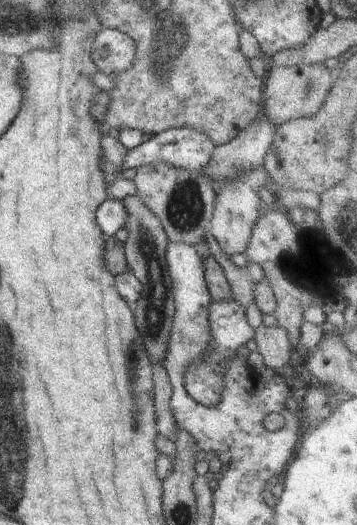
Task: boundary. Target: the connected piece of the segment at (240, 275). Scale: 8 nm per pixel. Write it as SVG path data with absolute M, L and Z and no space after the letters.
M207 235L206 241L209 244L210 254L218 262L224 276L230 285L230 291L232 291L233 299L240 304L240 307L247 311L248 307L254 302L254 291L252 282L249 280L248 272L245 268L237 266L232 262L229 256L224 254L224 251L220 248L218 241L212 236Z

